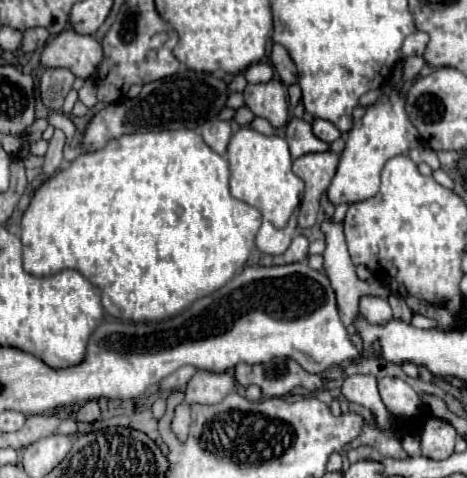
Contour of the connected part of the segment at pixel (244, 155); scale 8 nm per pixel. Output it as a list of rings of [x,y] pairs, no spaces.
[[[240,128],[228,144],[230,162],[230,194],[262,212],[262,226],[256,234],[256,246],[264,254],[282,254],[296,232],[296,226],[286,226],[292,212],[300,204],[304,182],[292,172],[292,158],[282,136],[264,136],[254,128]]]

